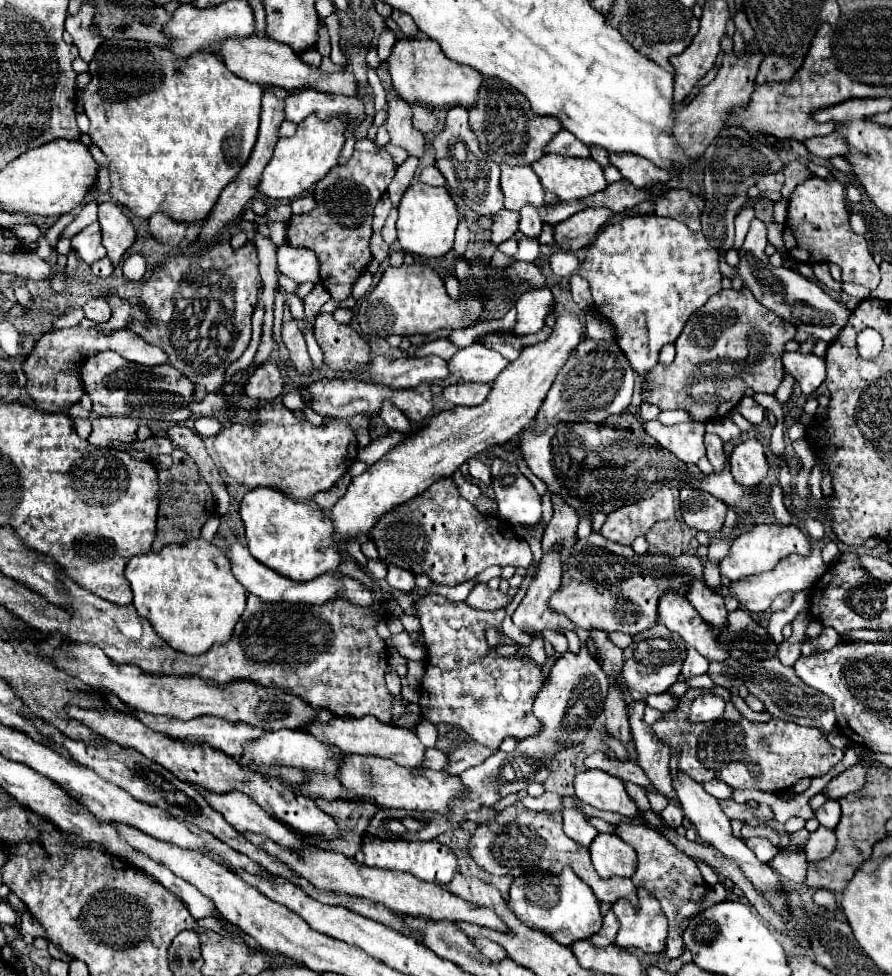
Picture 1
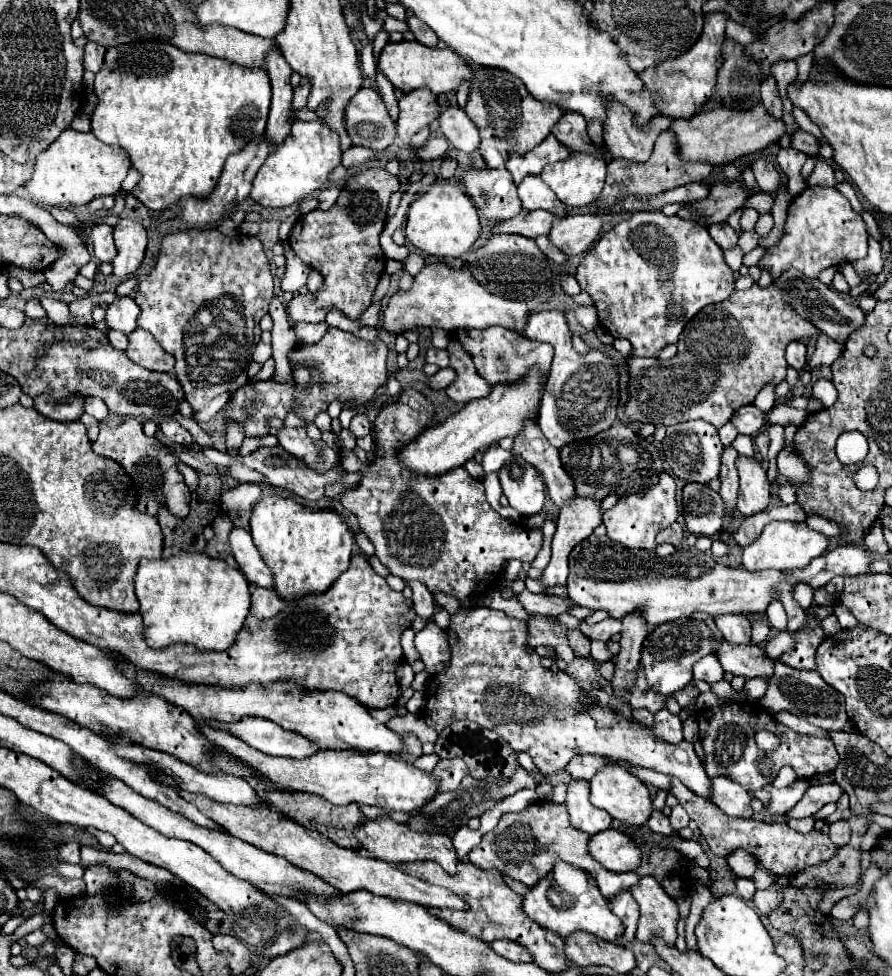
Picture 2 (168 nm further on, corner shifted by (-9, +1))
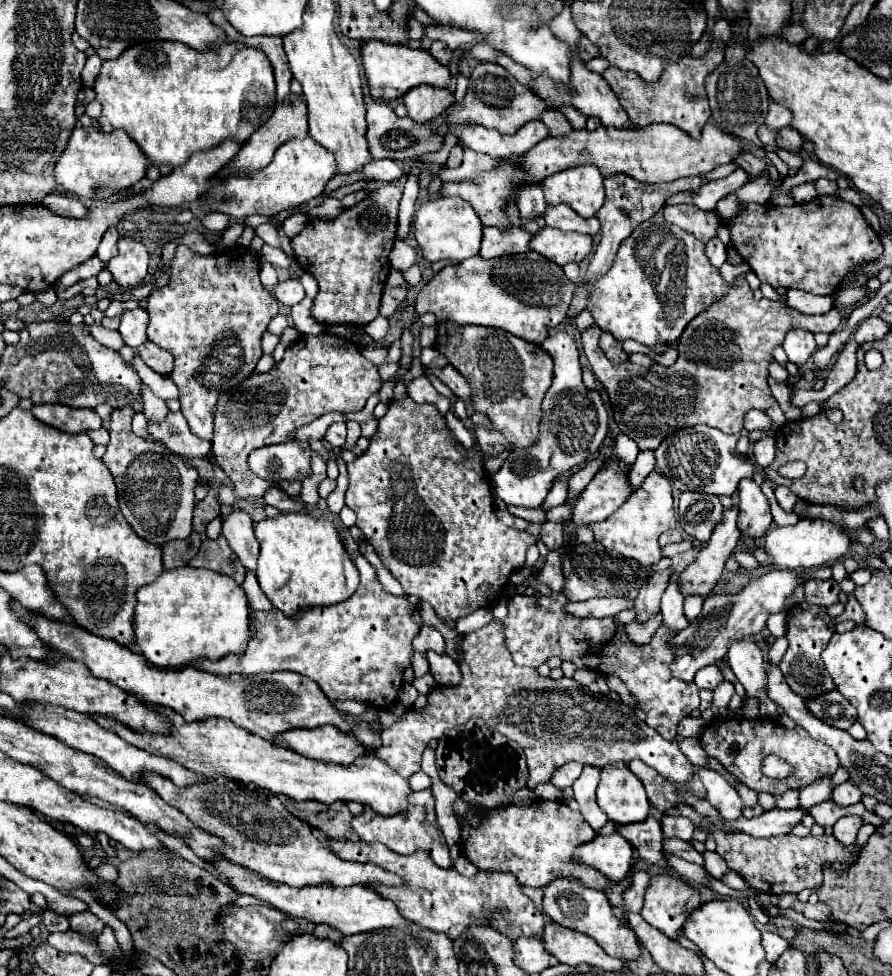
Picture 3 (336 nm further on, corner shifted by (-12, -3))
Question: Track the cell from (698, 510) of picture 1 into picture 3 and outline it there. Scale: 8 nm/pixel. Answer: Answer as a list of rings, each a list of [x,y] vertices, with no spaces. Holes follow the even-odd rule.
[[[690,491],[680,495],[678,523],[686,535],[706,543],[720,519],[722,519],[722,503],[718,497]]]

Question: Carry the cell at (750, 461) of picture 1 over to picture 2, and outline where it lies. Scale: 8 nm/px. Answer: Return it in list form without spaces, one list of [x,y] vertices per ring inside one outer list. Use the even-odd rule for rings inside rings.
[[[739,455],[737,471],[739,471],[739,483],[741,483],[737,509],[743,515],[755,515],[767,509],[771,501],[771,483],[761,463],[755,457]]]

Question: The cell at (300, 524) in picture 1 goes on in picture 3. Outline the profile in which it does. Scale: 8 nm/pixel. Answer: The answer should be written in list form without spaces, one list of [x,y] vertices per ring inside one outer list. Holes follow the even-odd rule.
[[[282,513],[276,519],[260,521],[256,525],[256,539],[260,543],[260,557],[256,569],[258,583],[266,597],[272,601],[272,605],[280,609],[284,615],[296,615],[296,611],[300,611],[302,607],[336,605],[356,593],[360,583],[358,569],[348,557],[344,543],[338,535],[338,529],[330,519],[314,519],[310,515],[300,513]]]

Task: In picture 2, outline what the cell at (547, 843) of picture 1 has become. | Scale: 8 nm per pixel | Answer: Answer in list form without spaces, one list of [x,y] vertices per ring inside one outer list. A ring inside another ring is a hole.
[[[535,803],[519,813],[505,813],[497,827],[483,835],[481,843],[469,851],[469,861],[481,869],[497,869],[505,875],[509,875],[515,881],[525,883],[527,887],[533,887],[539,879],[543,879],[555,865],[555,861],[565,861],[575,867],[585,869],[597,883],[601,895],[605,899],[613,899],[615,895],[629,891],[629,887],[639,883],[637,873],[613,873],[601,867],[589,853],[589,837],[587,833],[579,833],[577,829],[571,829],[567,809],[565,805],[553,805],[553,803]]]

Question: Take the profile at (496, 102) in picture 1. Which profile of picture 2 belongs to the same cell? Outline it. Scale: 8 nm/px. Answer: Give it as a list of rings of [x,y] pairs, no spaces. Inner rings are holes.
[[[487,67],[475,69],[465,113],[479,129],[479,151],[487,167],[491,169],[505,167],[507,157],[511,153],[525,155],[529,149],[537,147],[563,115],[563,111],[557,105],[543,105],[541,101],[535,101],[535,97],[531,97],[525,85],[511,73]]]

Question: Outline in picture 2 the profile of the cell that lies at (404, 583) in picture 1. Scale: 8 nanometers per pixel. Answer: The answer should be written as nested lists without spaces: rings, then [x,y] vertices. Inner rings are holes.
[[[407,581],[407,587],[413,591],[413,609],[415,609],[415,613],[419,617],[423,617],[425,621],[429,621],[433,611],[435,611],[433,595],[429,593],[429,589],[421,581]]]

